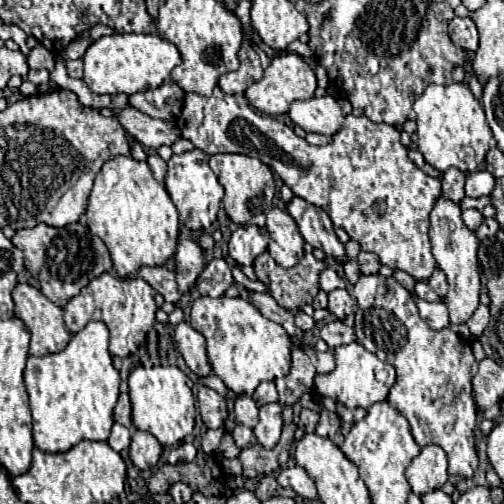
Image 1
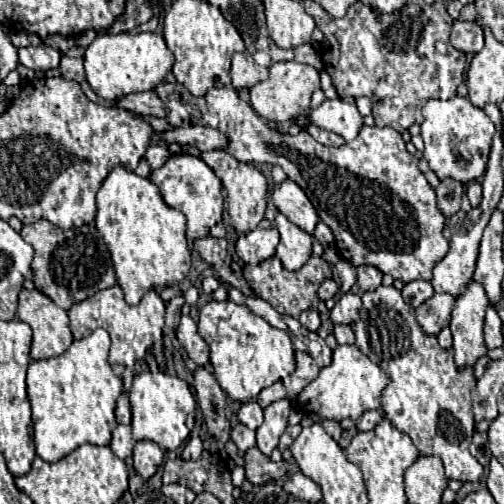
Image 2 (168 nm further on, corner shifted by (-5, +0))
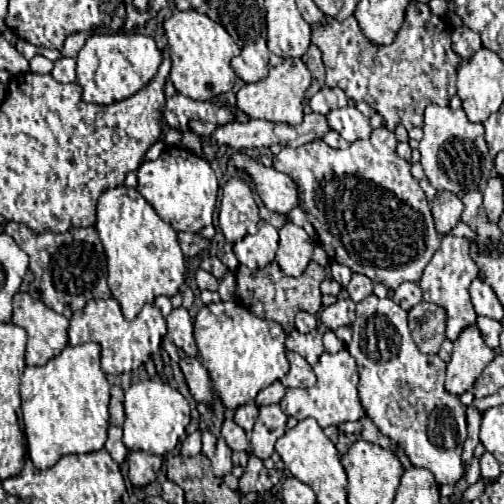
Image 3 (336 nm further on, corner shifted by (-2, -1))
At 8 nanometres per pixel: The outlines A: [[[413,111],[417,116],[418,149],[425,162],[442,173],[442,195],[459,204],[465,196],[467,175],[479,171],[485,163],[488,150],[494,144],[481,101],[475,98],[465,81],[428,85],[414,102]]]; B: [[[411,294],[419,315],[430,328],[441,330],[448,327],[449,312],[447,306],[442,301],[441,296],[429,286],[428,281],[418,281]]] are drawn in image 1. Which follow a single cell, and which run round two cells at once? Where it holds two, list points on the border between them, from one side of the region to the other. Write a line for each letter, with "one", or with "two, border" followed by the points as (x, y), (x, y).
A: two, border (442, 173), (453, 166), (467, 174)
B: two, border (413, 290), (420, 297), (430, 302), (441, 300)

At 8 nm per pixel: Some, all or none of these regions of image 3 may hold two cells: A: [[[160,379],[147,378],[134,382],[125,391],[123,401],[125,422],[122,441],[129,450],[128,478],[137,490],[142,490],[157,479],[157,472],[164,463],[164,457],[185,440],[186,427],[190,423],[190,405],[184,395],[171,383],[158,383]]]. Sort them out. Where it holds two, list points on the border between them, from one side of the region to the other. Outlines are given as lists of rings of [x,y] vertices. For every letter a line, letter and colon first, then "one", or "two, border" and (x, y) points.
A: two, border (129, 451), (139, 449), (163, 457)

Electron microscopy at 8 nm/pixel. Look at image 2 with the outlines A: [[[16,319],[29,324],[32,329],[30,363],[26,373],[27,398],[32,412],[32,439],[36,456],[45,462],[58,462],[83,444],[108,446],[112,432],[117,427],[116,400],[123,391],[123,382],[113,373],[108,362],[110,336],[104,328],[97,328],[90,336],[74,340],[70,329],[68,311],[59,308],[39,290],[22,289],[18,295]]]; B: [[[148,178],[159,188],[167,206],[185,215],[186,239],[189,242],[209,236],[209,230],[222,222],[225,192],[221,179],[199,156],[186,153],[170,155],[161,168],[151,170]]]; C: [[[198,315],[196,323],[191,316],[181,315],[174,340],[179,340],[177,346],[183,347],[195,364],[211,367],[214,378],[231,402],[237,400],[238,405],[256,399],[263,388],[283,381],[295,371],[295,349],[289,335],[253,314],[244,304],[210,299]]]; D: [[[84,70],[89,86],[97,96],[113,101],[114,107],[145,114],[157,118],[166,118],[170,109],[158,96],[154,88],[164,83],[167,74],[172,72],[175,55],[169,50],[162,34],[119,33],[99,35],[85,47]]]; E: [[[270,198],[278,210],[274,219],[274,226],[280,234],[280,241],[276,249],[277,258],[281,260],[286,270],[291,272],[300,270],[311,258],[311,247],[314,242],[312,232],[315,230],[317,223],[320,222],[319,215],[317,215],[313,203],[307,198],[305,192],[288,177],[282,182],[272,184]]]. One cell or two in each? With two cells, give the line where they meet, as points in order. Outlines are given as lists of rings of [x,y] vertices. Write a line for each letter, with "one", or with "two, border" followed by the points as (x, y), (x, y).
A: two, border (74, 341), (58, 355), (31, 360)
B: one
C: two, border (196, 323), (196, 332), (208, 347), (209, 365)
D: two, border (153, 90), (147, 89), (133, 92), (116, 98), (113, 101)
E: two, border (278, 213), (282, 213), (296, 225), (311, 234)

